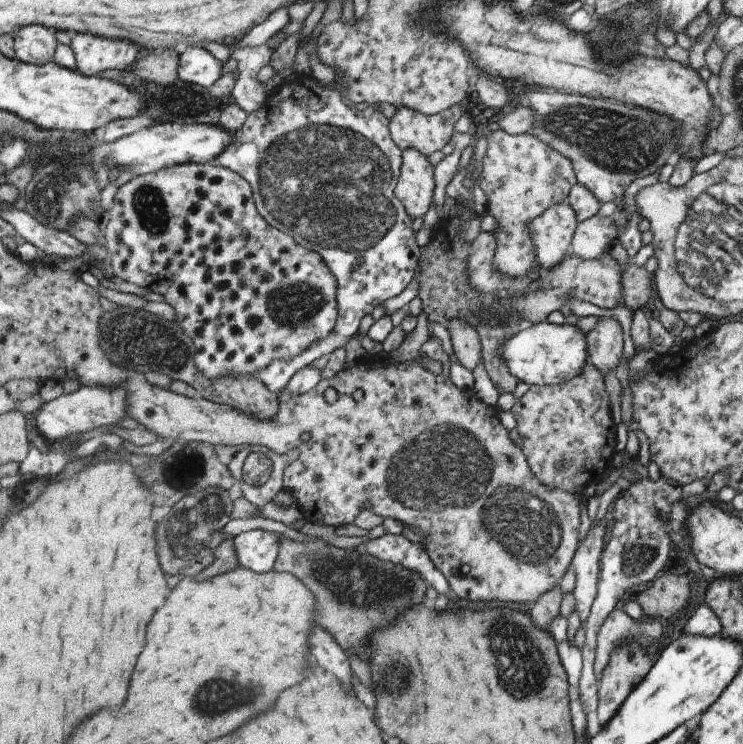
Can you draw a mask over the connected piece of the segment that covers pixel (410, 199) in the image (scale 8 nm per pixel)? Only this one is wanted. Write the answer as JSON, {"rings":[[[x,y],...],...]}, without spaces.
{"rings":[[[417,148],[403,152],[405,164],[401,172],[401,182],[397,186],[397,196],[405,202],[407,212],[413,218],[425,216],[433,204],[435,194],[435,166]]]}

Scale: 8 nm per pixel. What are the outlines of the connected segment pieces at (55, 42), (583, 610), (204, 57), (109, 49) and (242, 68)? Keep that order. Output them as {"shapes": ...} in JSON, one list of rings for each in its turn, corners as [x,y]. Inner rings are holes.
{"shapes":[[[[27,26],[11,36],[17,38],[17,60],[35,66],[47,66],[53,62],[59,46],[59,38],[53,30],[45,26]]],[[[601,520],[599,524],[591,526],[587,536],[581,540],[577,548],[577,556],[573,560],[573,572],[575,572],[575,610],[579,612],[581,620],[589,618],[593,600],[597,596],[597,574],[601,572],[599,562],[601,554],[605,550],[603,544],[603,534],[605,534],[605,522]]],[[[191,44],[185,54],[181,54],[179,72],[181,80],[211,90],[223,78],[223,62],[215,58],[209,50]]],[[[75,34],[71,40],[71,48],[75,52],[77,70],[87,76],[95,76],[107,70],[131,70],[139,60],[141,48],[131,42],[119,42],[109,38],[97,38],[89,34]]],[[[263,44],[259,48],[239,48],[231,56],[239,62],[239,82],[231,94],[231,100],[249,114],[259,112],[269,98],[265,84],[259,82],[259,72],[273,62],[273,54],[273,48],[269,44]]]]}

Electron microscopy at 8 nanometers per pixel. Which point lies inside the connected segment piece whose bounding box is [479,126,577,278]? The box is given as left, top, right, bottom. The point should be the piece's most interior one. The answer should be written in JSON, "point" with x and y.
{"point":[522,176]}

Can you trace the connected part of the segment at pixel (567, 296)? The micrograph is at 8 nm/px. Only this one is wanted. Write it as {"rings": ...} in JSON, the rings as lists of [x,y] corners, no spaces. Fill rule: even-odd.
{"rings":[[[603,250],[601,256],[593,258],[593,260],[583,260],[575,254],[565,256],[565,260],[561,260],[561,264],[557,264],[557,268],[547,270],[539,280],[541,280],[541,288],[537,292],[529,292],[523,298],[521,304],[521,320],[525,326],[535,326],[547,320],[547,316],[553,310],[559,310],[561,306],[569,304],[569,302],[585,302],[589,306],[597,306],[597,308],[615,308],[619,304],[619,298],[623,294],[623,284],[621,284],[621,266],[609,256],[609,250]]]}

